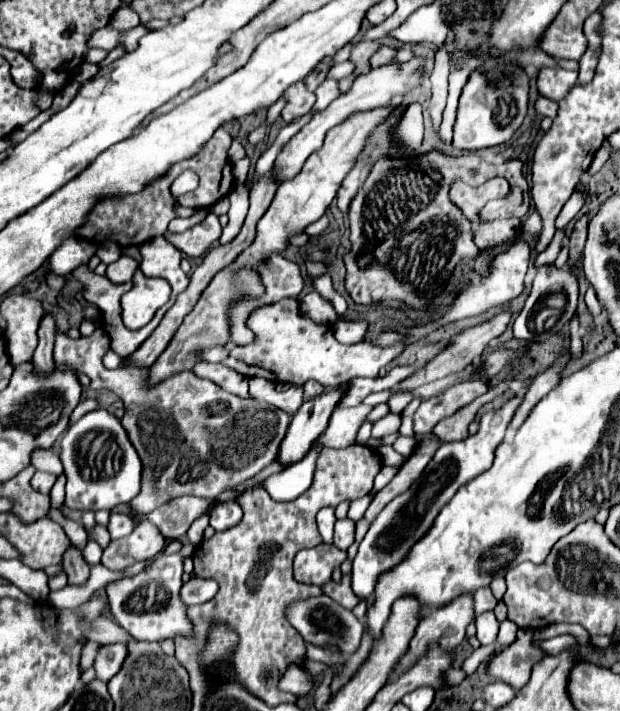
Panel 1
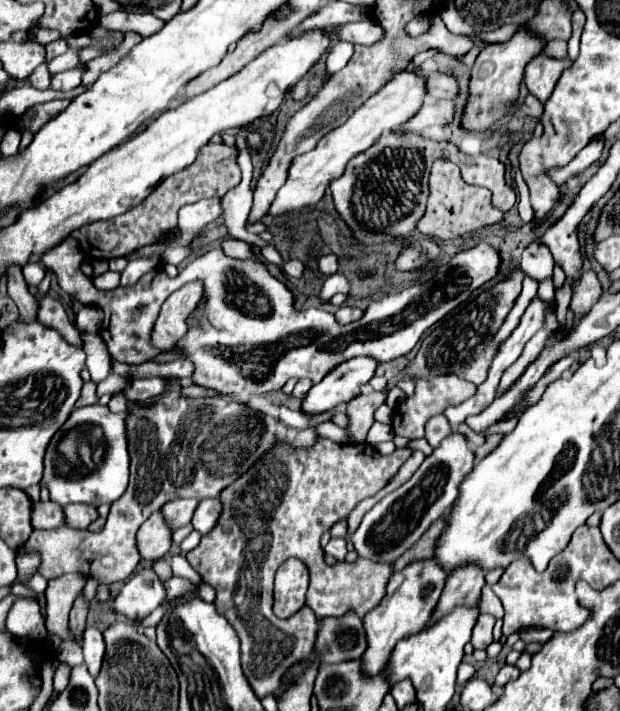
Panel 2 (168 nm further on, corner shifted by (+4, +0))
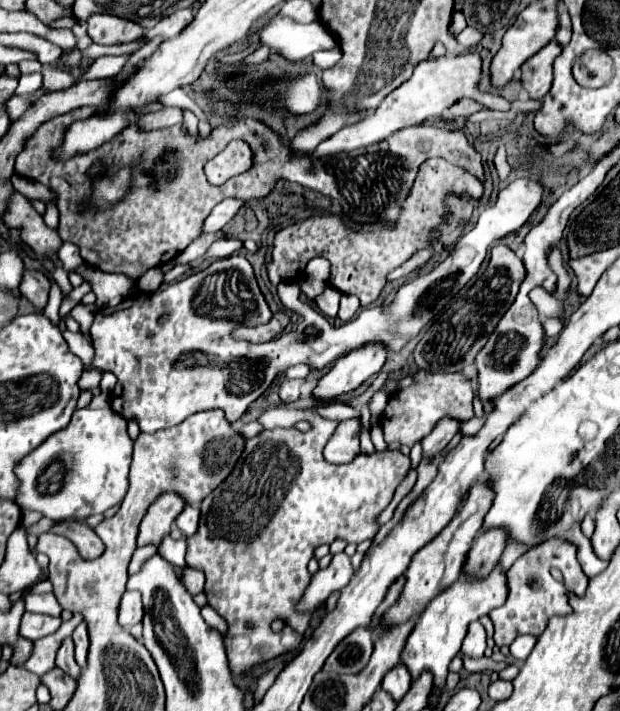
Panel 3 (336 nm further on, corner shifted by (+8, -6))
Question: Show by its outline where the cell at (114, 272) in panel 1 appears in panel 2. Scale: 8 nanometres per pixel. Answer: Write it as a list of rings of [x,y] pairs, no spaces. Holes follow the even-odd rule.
[[[107,271],[107,273],[103,273],[103,275],[99,275],[99,277],[95,277],[93,279],[93,285],[97,287],[97,289],[103,289],[103,291],[111,291],[111,289],[115,289],[117,285],[119,285],[119,273],[113,273],[113,271]]]

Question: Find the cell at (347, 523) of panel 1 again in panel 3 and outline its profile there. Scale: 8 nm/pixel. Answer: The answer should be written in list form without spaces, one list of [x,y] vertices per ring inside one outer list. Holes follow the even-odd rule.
[[[345,553],[333,555],[329,567],[327,569],[319,569],[313,575],[313,579],[311,579],[301,603],[299,603],[299,611],[313,611],[319,605],[323,605],[325,599],[333,591],[343,589],[349,583],[351,575],[353,575],[353,567],[351,567],[349,557]]]

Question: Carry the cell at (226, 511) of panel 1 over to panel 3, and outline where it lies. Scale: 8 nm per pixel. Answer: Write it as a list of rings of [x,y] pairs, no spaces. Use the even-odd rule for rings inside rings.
[[[185,507],[185,511],[181,511],[181,515],[175,519],[175,523],[185,537],[191,537],[199,529],[199,517],[201,517],[199,507]]]

